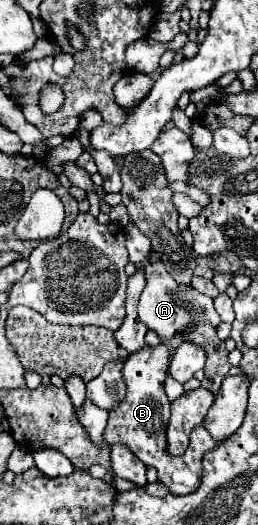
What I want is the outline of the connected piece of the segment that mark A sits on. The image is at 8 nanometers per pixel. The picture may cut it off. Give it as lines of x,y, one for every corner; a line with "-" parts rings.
161,260
145,264
145,278
147,278
147,286
137,304
137,314
139,314
139,320
147,326
147,330
157,332
159,338
171,340
171,338
183,336
193,324
197,324
201,320
209,322
213,326
221,324
221,318
213,308
213,300
209,296
197,292
195,288
185,288
185,286
177,284
171,278
171,274
165,270
165,264

